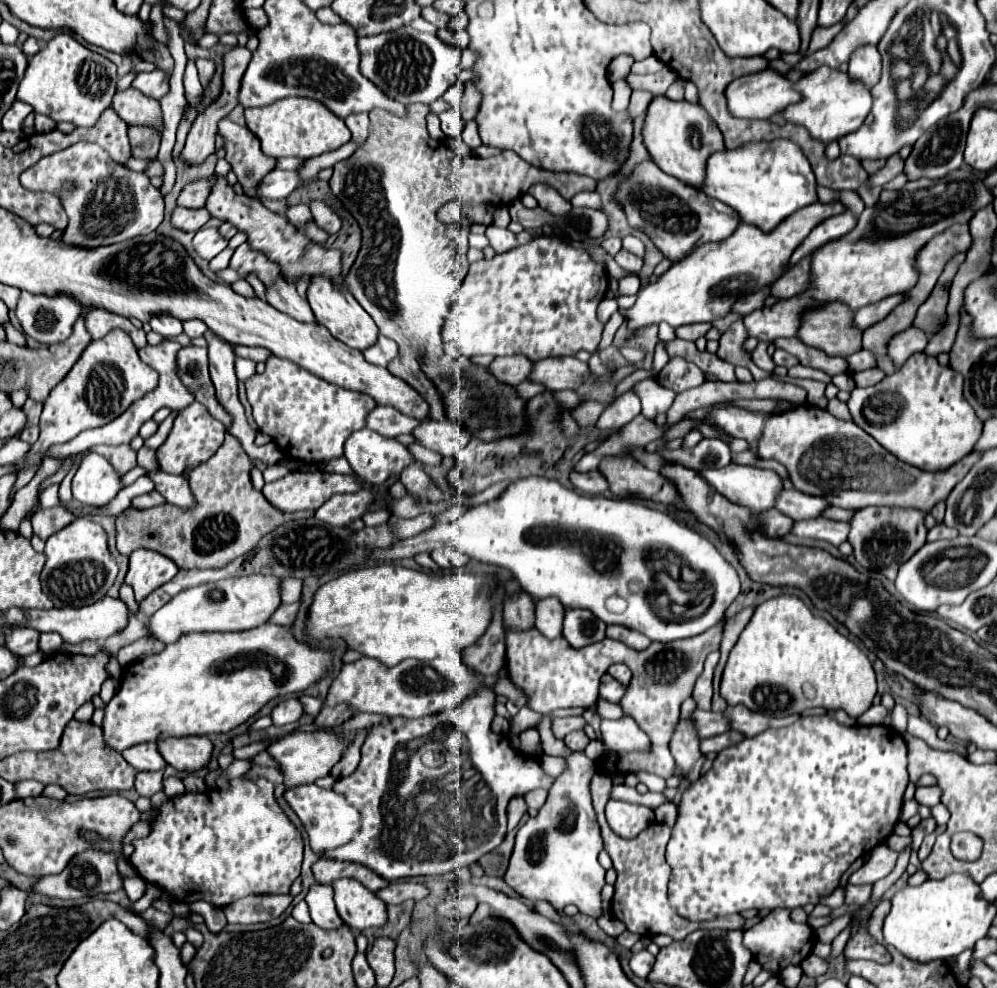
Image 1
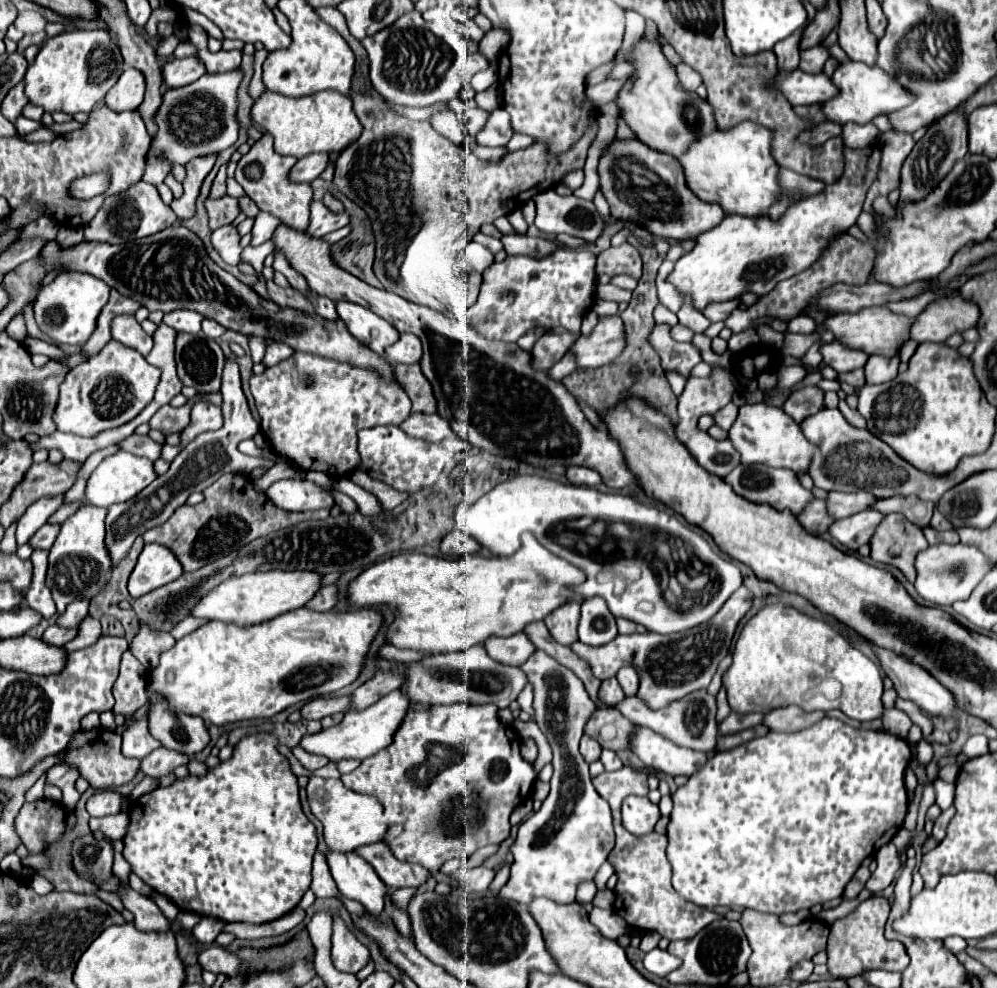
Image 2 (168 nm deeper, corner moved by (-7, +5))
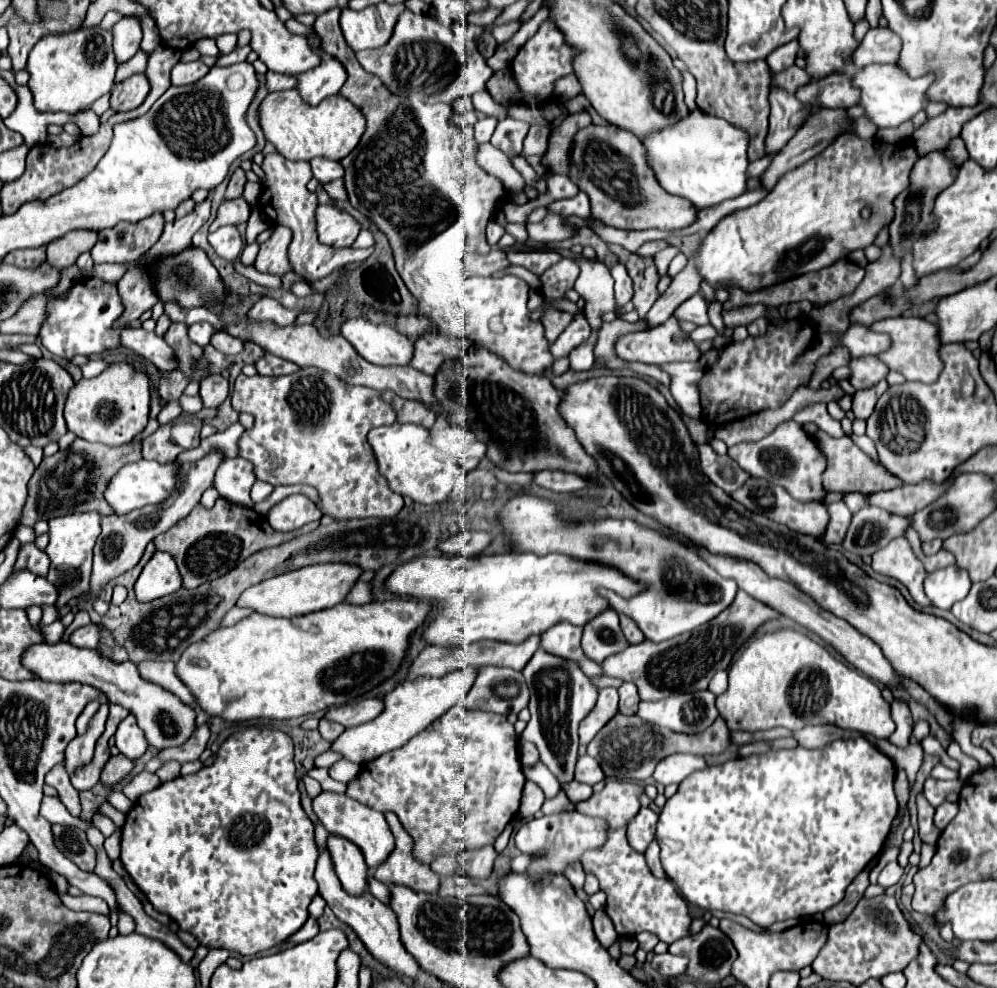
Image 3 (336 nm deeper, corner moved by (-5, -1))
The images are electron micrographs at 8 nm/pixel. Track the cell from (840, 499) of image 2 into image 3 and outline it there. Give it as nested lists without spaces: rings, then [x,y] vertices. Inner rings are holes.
[[[923,482],[917,486],[905,484],[905,486],[899,486],[895,490],[869,494],[865,506],[877,506],[877,508],[883,508],[891,514],[909,516],[909,514],[919,512],[927,504],[935,502],[937,496],[941,496],[943,492],[945,492],[943,484],[931,484],[931,482]]]

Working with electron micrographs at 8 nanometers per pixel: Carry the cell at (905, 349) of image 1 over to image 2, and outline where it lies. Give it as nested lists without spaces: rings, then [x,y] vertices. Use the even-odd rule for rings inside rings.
[[[959,292],[935,298],[923,314],[915,318],[911,338],[915,342],[945,342],[953,334],[961,334],[975,328],[979,322],[979,310],[973,302],[965,302]]]

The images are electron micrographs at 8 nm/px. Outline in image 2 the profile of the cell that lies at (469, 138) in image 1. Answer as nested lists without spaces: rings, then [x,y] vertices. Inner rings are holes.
[[[497,108],[491,112],[491,118],[483,128],[483,132],[477,134],[477,140],[483,146],[505,146],[513,134],[515,130],[509,122],[509,114],[503,108]]]

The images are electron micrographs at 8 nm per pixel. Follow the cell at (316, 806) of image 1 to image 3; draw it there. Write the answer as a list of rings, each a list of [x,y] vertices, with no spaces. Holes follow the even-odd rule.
[[[323,790],[319,796],[313,798],[313,812],[317,814],[319,822],[325,826],[325,830],[329,834],[341,836],[341,838],[353,842],[355,846],[359,846],[359,850],[363,852],[365,862],[371,870],[377,864],[381,864],[395,846],[395,838],[393,838],[391,828],[385,820],[385,814],[379,810],[373,810],[373,808],[369,808],[369,806],[365,806],[365,804],[345,796],[345,794],[335,794],[335,792]]]

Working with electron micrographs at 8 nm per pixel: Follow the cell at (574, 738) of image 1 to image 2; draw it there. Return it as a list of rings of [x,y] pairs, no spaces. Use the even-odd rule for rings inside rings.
[[[583,736],[581,738],[581,756],[585,758],[585,762],[587,764],[593,764],[593,762],[597,762],[599,758],[601,758],[601,746],[599,746],[599,742],[595,740],[595,738],[591,738],[591,736]]]

